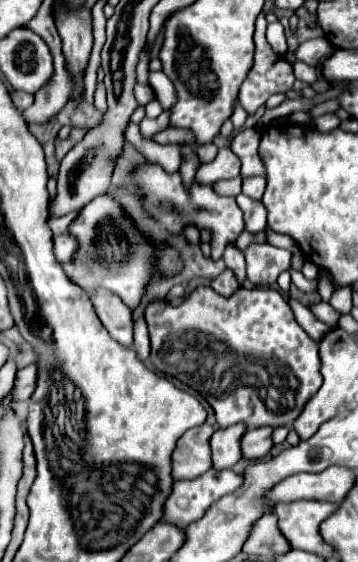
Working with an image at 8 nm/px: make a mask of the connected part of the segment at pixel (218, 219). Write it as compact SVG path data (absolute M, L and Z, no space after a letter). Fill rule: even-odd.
M145 164L137 172L137 182L143 188L145 194L145 208L147 212L163 222L171 232L183 230L187 224L195 222L197 228L209 228L213 232L211 238L211 259L219 260L223 256L223 250L229 242L237 240L237 236L243 232L245 222L241 208L237 206L235 198L221 198L213 192L211 186L199 186L197 182L191 186L191 196L189 190L183 188L181 176L179 174L167 174L161 166L157 164Z

